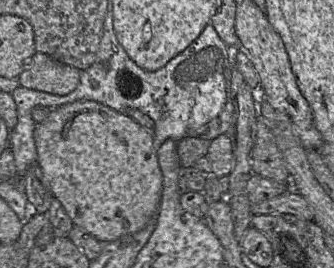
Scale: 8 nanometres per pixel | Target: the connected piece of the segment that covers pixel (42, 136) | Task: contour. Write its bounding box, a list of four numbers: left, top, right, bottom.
[34,101,163,242]

